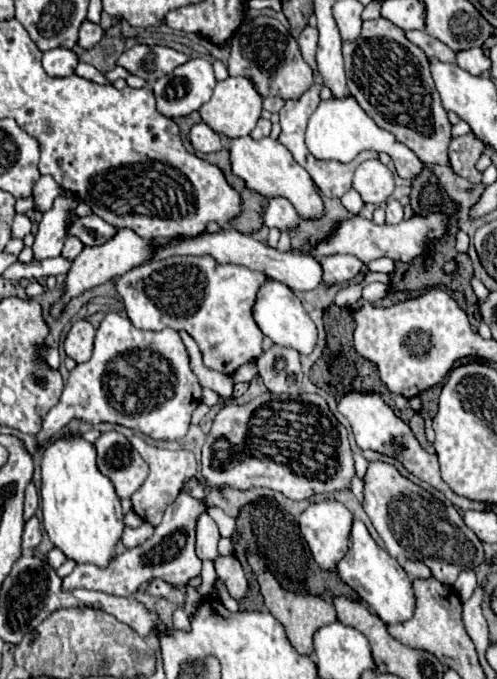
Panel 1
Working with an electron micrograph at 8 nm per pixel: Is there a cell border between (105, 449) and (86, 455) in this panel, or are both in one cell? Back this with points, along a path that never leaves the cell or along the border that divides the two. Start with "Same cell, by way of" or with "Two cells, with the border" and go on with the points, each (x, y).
Two cells, with the border (93, 443), (96, 449), (98, 470), (106, 478), (110, 479), (118, 498), (121, 498), (121, 500)

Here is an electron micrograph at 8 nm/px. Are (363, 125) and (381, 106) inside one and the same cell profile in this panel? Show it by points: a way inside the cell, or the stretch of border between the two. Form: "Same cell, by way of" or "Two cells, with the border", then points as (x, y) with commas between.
Two cells, with the border (349, 95), (358, 102), (358, 106), (361, 106), (362, 110), (365, 110), (366, 114), (369, 114), (370, 118), (380, 128), (391, 132), (401, 144)

